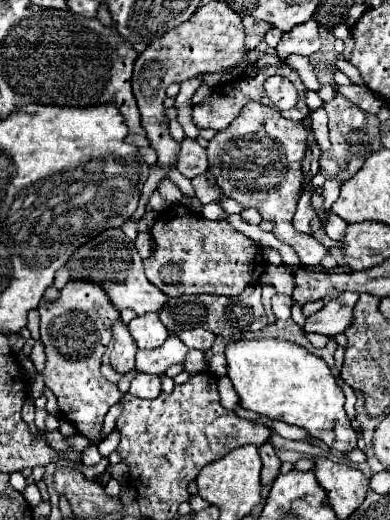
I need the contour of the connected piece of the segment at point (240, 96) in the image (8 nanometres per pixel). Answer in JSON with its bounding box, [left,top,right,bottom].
[192,65,310,131]

